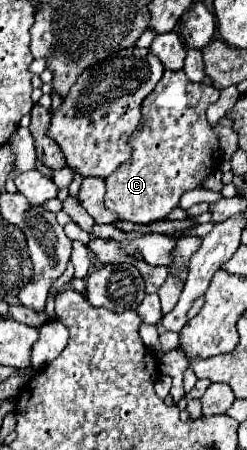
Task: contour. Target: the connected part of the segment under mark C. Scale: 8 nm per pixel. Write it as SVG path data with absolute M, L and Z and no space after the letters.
M165 70L163 78L159 80L159 86L147 96L147 102L143 102L143 122L139 130L135 130L135 138L131 138L133 156L131 162L125 162L119 166L111 178L107 178L107 194L105 202L109 210L115 210L121 220L149 224L155 220L163 220L179 202L179 198L187 190L195 190L213 170L221 166L221 150L219 150L219 138L211 130L205 110L209 104L217 102L219 90L213 86L207 86L203 82L191 82L183 70Z

